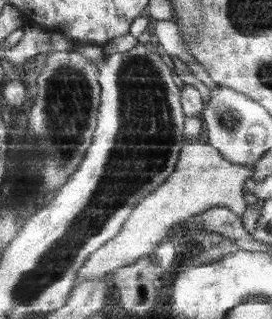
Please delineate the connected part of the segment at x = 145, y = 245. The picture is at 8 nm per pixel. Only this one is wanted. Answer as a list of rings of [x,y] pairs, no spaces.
[[[199,136],[187,139],[178,167],[171,177],[159,189],[152,191],[151,195],[139,202],[117,237],[91,254],[86,266],[78,272],[76,284],[86,279],[105,280],[109,276],[107,273],[111,273],[113,269],[133,265],[139,259],[147,258],[147,255],[151,255],[152,248],[166,240],[171,227],[175,227],[177,223],[183,224],[212,207],[225,206],[239,217],[243,217],[249,207],[243,198],[243,189],[246,187],[246,181],[253,178],[255,172],[255,166],[233,163],[208,141],[201,142]]]

